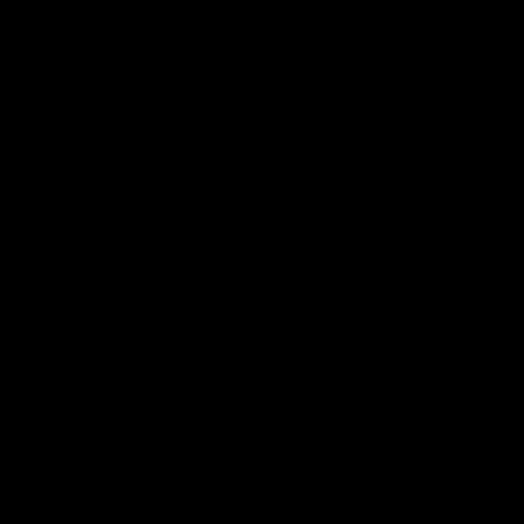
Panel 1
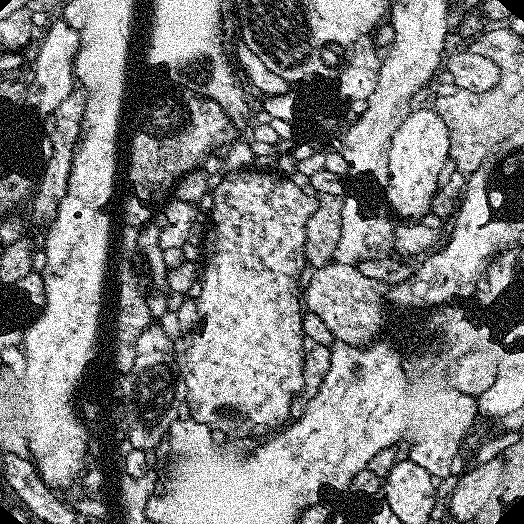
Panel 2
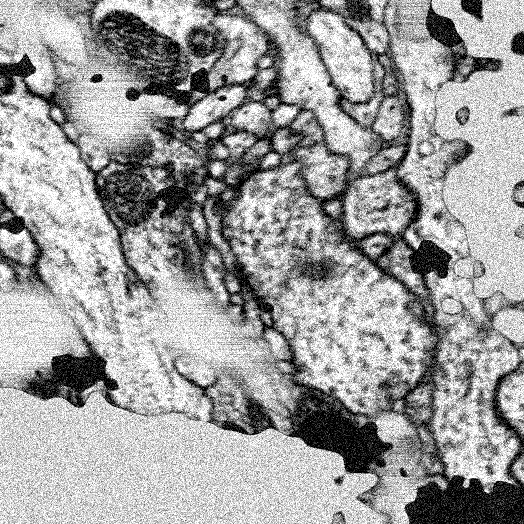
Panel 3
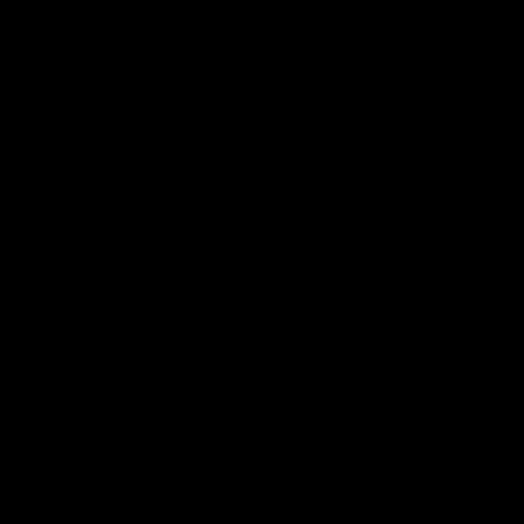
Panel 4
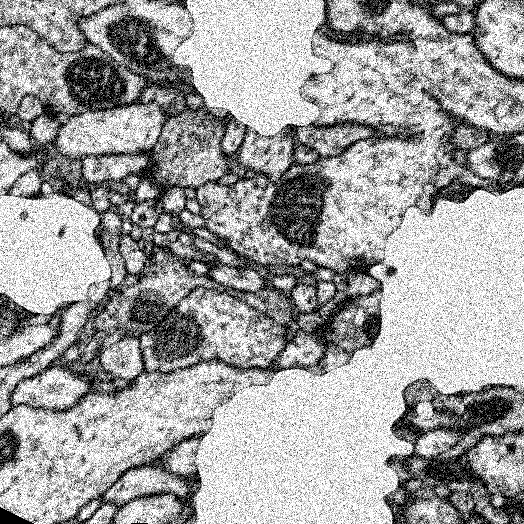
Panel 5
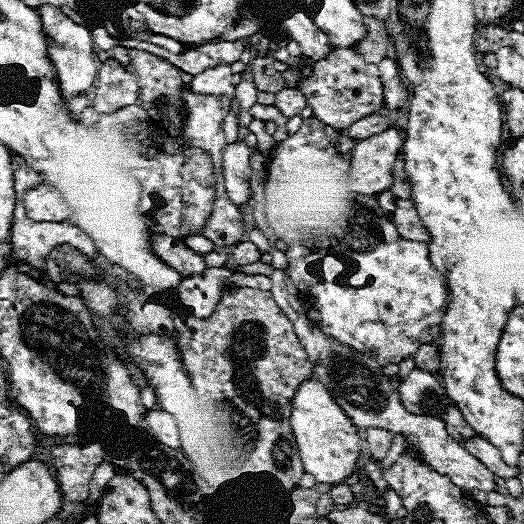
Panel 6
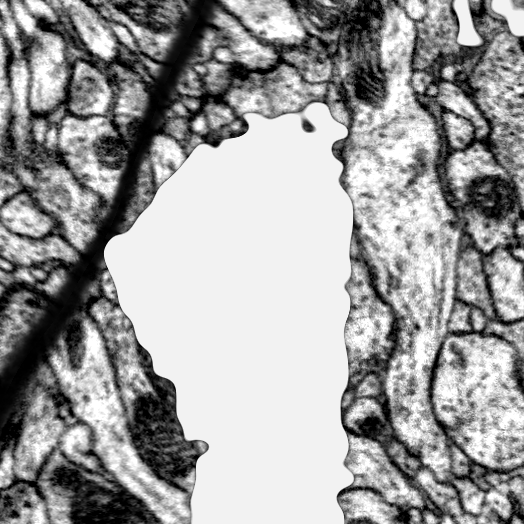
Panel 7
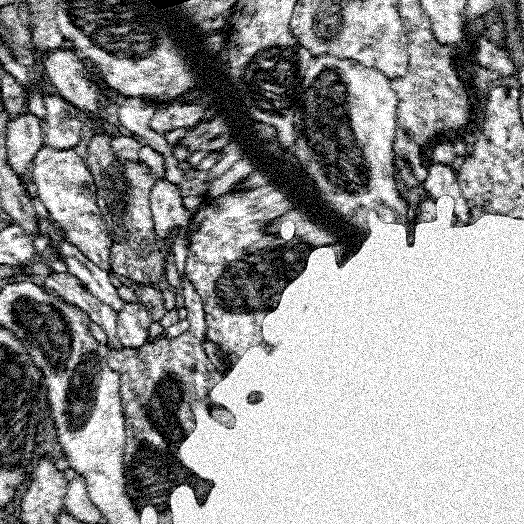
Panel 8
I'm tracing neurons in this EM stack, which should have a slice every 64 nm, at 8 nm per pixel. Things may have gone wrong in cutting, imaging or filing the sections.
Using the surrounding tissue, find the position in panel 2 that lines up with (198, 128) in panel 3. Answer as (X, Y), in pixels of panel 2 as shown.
(266, 108)

